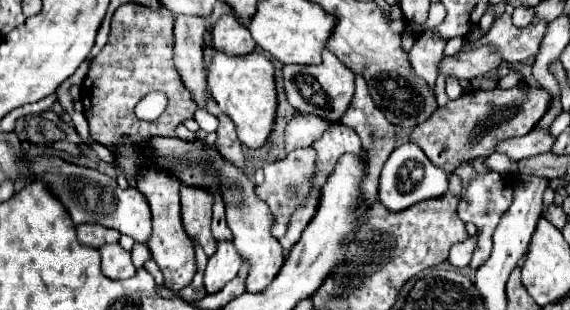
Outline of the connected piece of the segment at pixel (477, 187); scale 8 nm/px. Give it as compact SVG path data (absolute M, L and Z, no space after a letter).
M487 172L483 176L479 174L477 178L473 178L471 184L469 184L469 188L467 188L467 192L465 192L465 196L461 198L461 202L459 202L459 218L463 222L473 222L477 226L477 230L479 230L479 242L477 242L477 248L475 248L473 258L469 262L471 268L479 268L489 258L491 248L493 248L491 236L493 236L493 232L495 232L501 216L505 214L507 206L511 204L511 194L513 194L513 190L507 186L505 178L501 178L495 172Z

